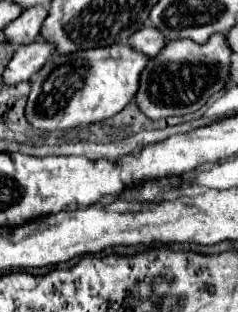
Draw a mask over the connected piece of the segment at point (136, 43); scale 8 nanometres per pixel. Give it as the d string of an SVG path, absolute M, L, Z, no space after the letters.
M144 26L142 30L137 30L136 34L130 36L128 44L138 52L154 56L158 54L158 50L162 50L162 46L166 46L166 40L162 38L160 30L154 30L154 26Z

